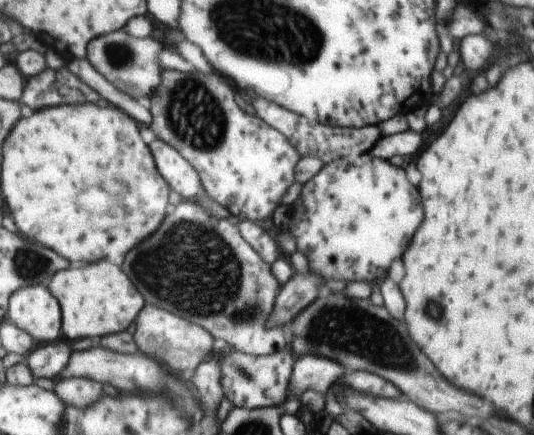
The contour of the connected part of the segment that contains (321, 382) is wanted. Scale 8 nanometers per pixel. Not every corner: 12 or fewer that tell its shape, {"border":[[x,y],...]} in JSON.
{"border":[[307,354],[296,358],[283,403],[306,390],[326,394],[346,371]]}

